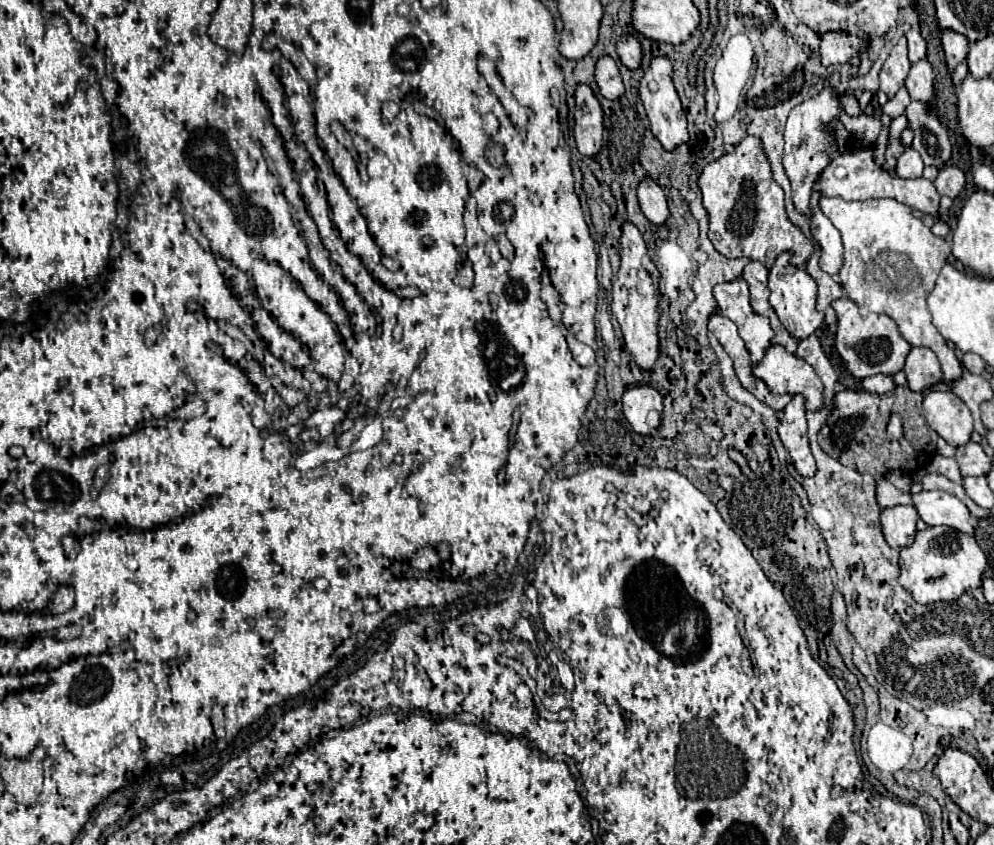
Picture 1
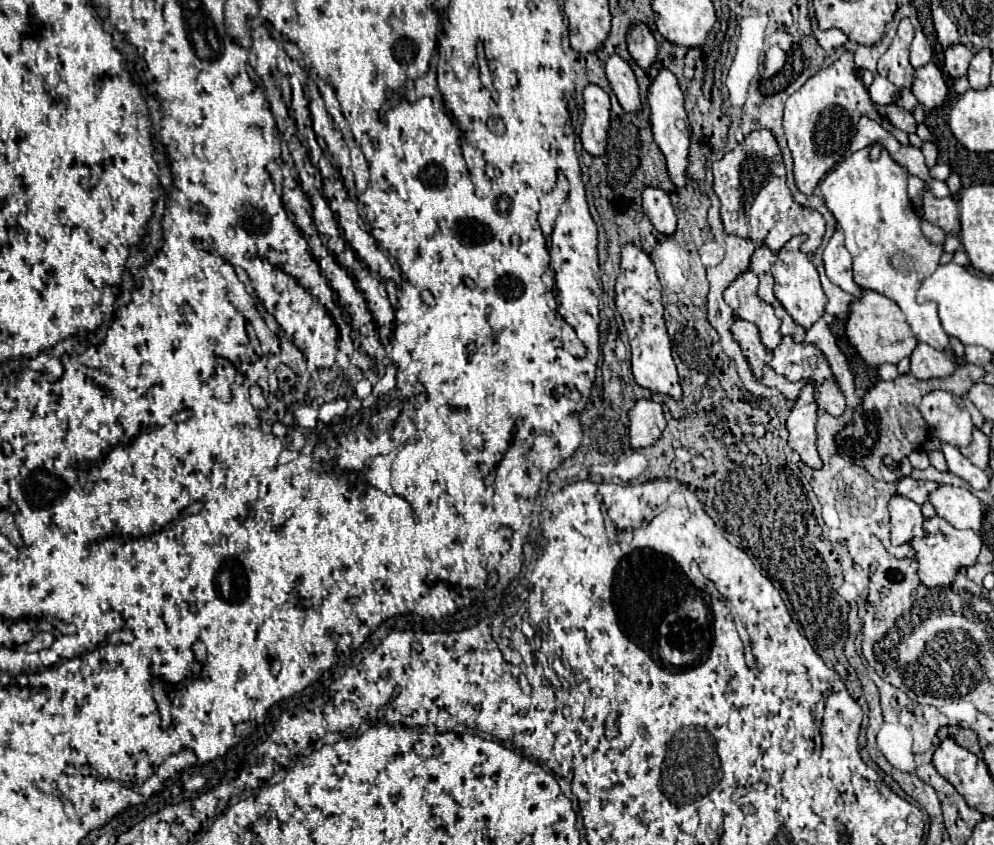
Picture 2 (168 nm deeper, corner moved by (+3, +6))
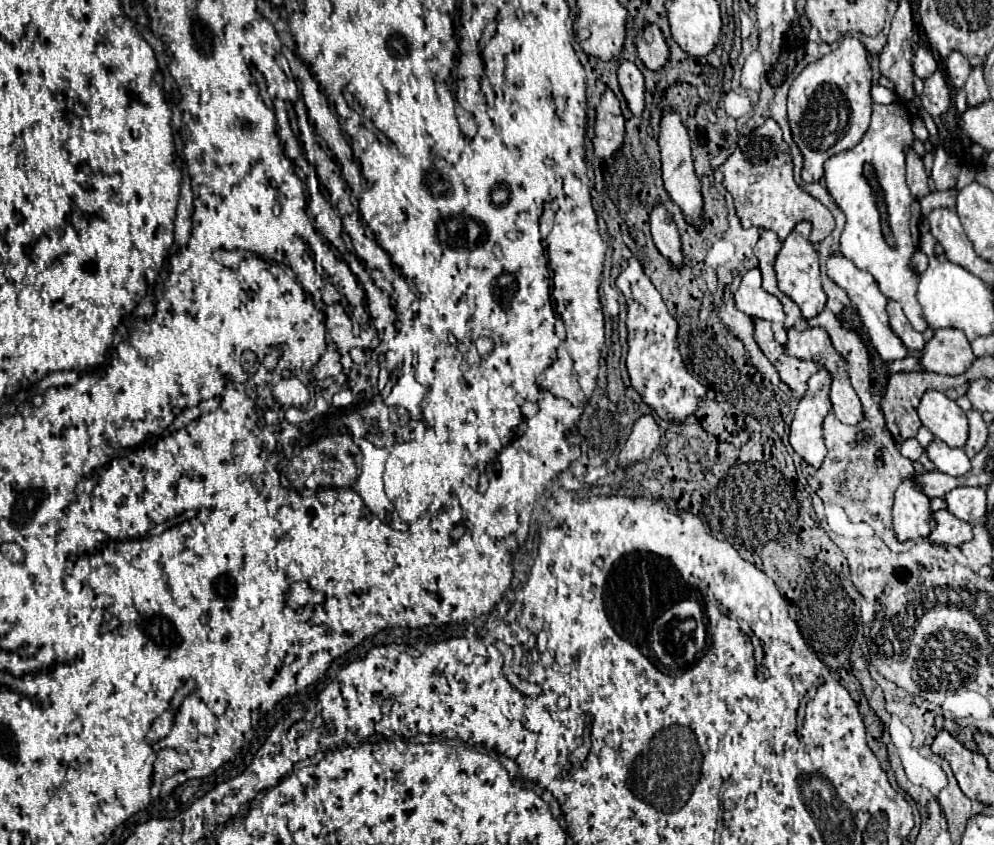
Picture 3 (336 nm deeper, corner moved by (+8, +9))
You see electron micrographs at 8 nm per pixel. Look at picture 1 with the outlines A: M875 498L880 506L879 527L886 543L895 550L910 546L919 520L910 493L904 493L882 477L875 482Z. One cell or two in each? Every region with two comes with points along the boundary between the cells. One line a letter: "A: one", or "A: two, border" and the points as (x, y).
A: two, border (911, 503), (898, 504), (881, 510)

